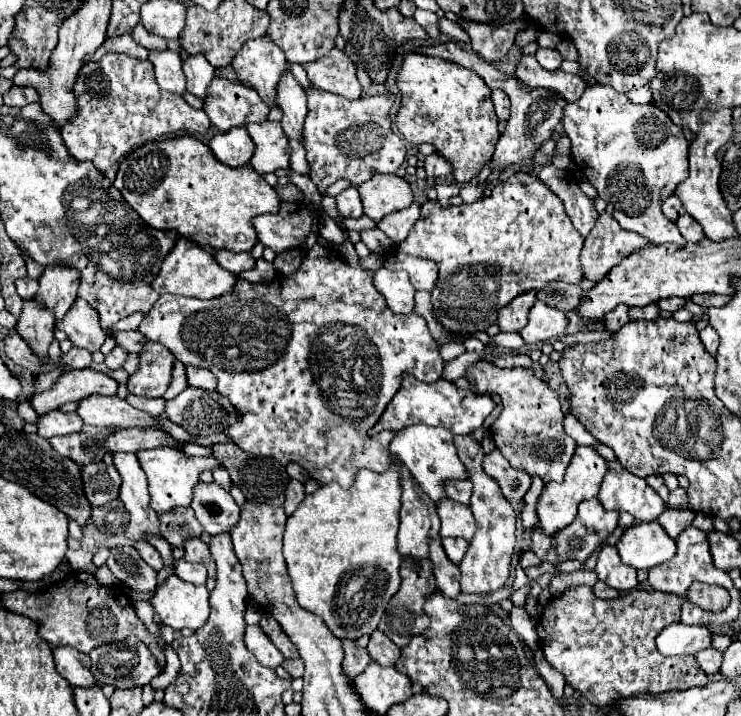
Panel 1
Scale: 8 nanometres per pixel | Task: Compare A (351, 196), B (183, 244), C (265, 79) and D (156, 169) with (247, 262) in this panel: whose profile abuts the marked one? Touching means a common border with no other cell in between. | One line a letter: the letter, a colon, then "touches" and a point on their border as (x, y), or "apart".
A: apart
B: touches (224, 267)
C: apart
D: touches (232, 251)

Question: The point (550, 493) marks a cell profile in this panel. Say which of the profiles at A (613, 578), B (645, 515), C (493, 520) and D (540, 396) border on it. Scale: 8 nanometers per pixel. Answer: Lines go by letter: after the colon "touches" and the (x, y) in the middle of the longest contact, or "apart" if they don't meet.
A: apart
B: touches (602, 479)
C: apart
D: touches (565, 471)

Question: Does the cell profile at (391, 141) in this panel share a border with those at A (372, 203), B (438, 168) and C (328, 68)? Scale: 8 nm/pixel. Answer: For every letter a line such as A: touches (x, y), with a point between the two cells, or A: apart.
A: touches (375, 175)
B: apart
C: touches (338, 93)

